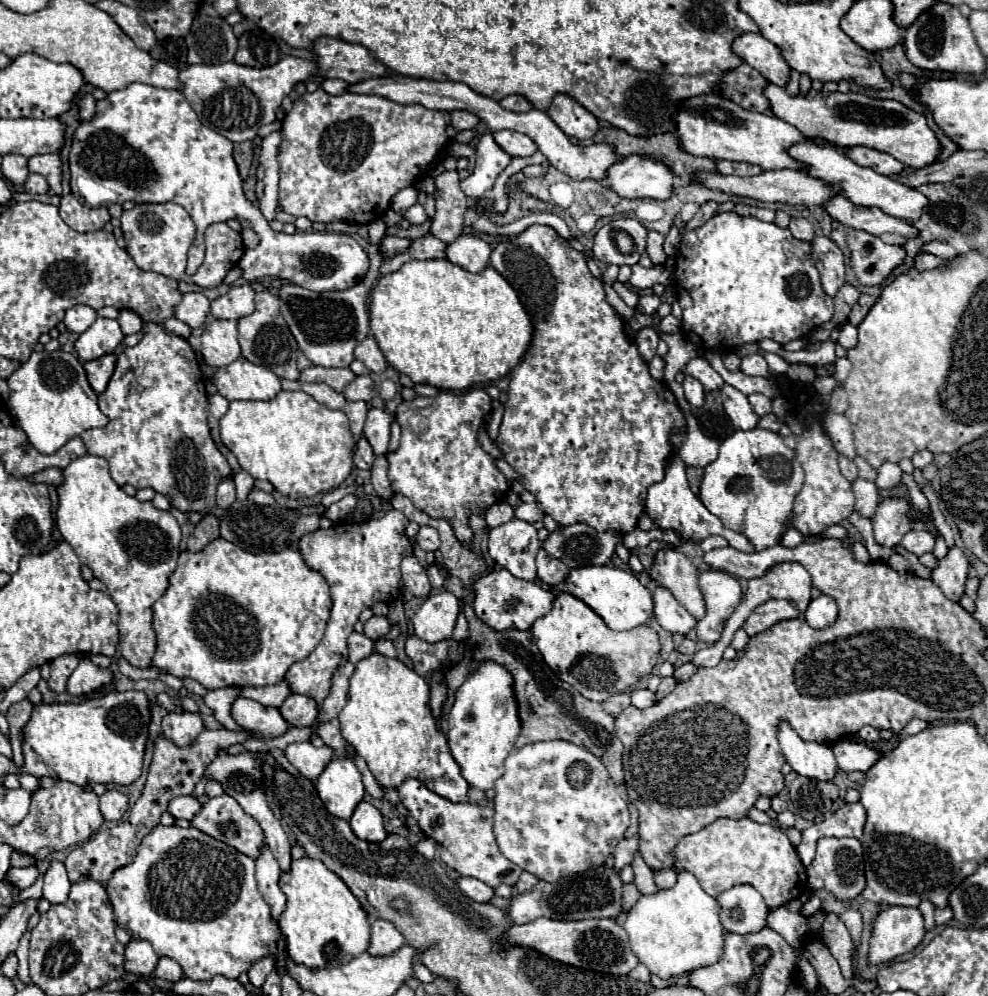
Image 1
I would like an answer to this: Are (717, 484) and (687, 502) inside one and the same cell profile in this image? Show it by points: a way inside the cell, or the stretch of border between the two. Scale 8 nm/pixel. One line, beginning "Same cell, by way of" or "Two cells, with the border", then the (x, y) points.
Two cells, with the border (698, 496), (700, 501), (706, 506), (706, 509), (709, 509), (710, 513), (716, 515), (722, 522), (722, 525), (725, 525), (725, 528), (742, 533)

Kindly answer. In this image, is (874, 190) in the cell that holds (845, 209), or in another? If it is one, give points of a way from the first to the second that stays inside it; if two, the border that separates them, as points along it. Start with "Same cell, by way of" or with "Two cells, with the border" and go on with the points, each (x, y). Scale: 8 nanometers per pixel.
Two cells, with the border (841, 196), (847, 197), (856, 205), (879, 207), (884, 213), (913, 222)

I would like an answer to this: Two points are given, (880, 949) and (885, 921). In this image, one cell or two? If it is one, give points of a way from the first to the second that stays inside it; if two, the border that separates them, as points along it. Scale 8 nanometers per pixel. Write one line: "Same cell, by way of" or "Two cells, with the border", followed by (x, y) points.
Same cell, by way of (883, 951)

